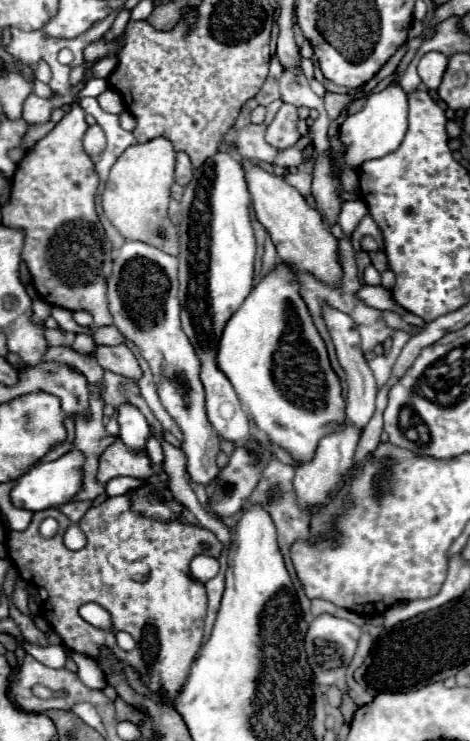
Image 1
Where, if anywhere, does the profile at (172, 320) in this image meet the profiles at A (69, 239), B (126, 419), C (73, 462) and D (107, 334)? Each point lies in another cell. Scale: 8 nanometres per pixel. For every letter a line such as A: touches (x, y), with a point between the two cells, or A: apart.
A: touches (106, 289)
B: apart
C: apart
D: touches (122, 331)

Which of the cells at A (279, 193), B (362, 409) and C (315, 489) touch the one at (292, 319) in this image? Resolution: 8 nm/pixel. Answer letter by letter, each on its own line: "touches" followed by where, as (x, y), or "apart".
A: touches (288, 265)
B: touches (344, 408)
C: touches (317, 443)

